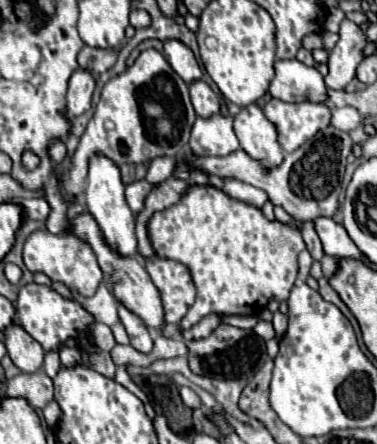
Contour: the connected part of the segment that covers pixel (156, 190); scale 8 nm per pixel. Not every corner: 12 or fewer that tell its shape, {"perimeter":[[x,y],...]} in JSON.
{"perimeter":[[171,176],[155,184],[135,218],[143,260],[155,256],[147,238],[153,212],[173,206],[189,184]]}

